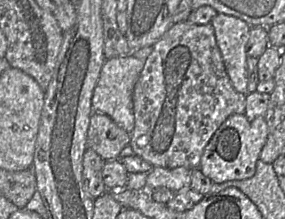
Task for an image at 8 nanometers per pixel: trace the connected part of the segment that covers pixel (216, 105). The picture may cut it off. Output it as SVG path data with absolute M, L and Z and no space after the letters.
M187 20L177 22L153 45L152 52L144 61L143 69L135 84L133 91L134 129L131 132L129 147L134 154L151 163L153 167L186 167L189 169L196 169L199 167L203 150L215 131L229 116L237 113L244 113L245 101L246 95L239 93L234 89L226 72L222 55L216 42L214 28L211 23L198 25L192 24Z

